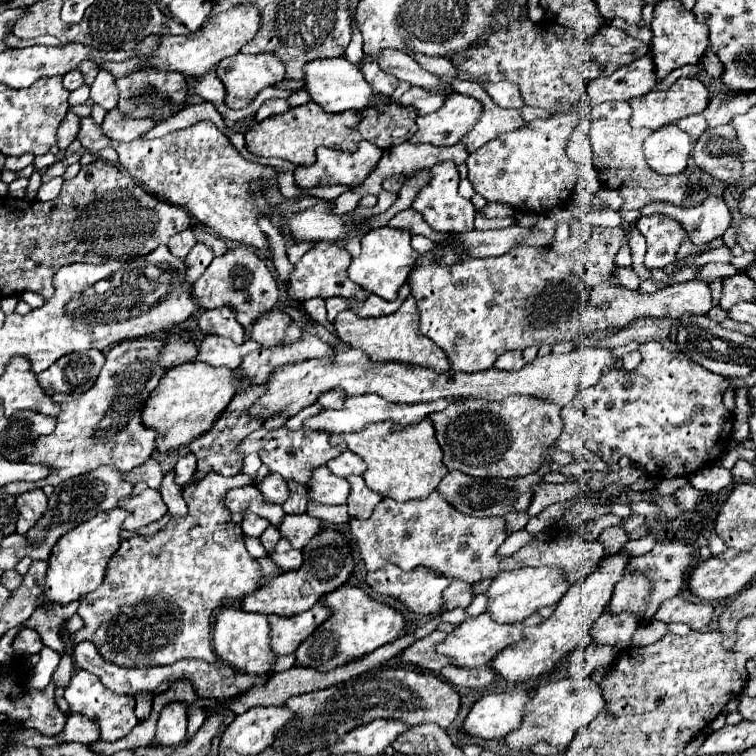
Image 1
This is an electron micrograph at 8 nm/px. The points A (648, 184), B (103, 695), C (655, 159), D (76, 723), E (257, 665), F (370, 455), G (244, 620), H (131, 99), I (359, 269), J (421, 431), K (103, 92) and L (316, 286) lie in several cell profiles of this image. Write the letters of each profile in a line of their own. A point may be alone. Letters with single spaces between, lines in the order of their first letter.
A
B
C
D
E G
F J
H
I
K
L

